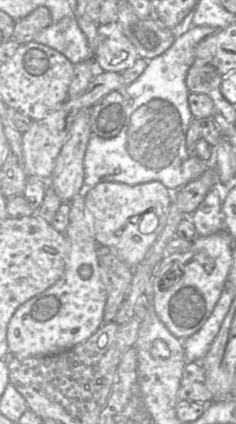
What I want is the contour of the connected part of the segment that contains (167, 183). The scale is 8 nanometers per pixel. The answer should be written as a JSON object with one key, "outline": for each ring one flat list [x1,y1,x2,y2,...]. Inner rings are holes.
{"outline":[[194,26,186,33,175,38,174,43,163,54,148,60,143,73,122,90,124,97,125,122,119,134,113,138,102,138,91,133,83,166,85,188,92,188,101,182,120,182,137,185,151,181,160,181,171,192,175,192,208,169,208,163,196,155,190,155,186,149,186,133,194,117,189,107,186,75,195,56,197,44,205,37,219,31,209,26]]}

